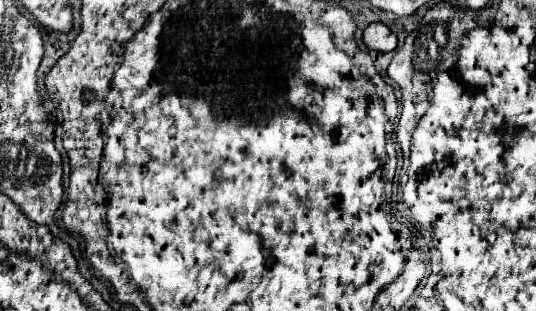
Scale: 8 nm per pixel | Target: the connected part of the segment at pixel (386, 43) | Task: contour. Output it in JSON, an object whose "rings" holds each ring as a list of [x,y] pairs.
{"rings":[[[381,22],[369,24],[363,32],[363,42],[375,52],[391,52],[397,48],[397,36]]]}

